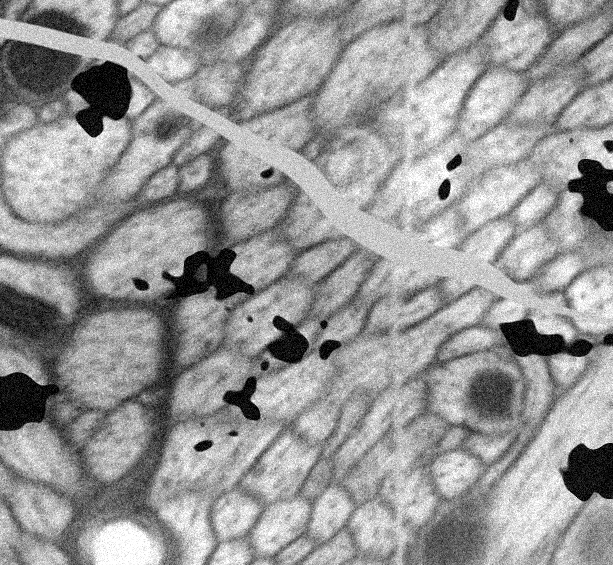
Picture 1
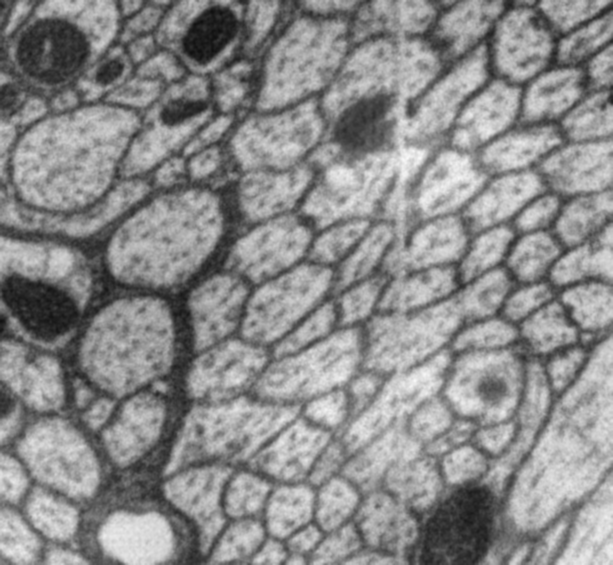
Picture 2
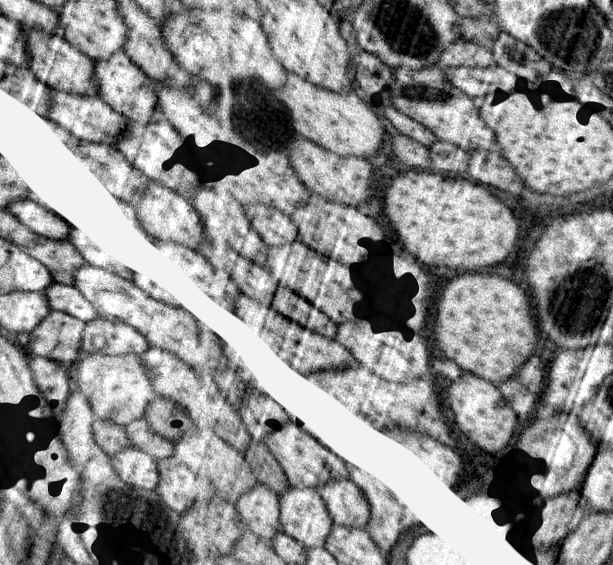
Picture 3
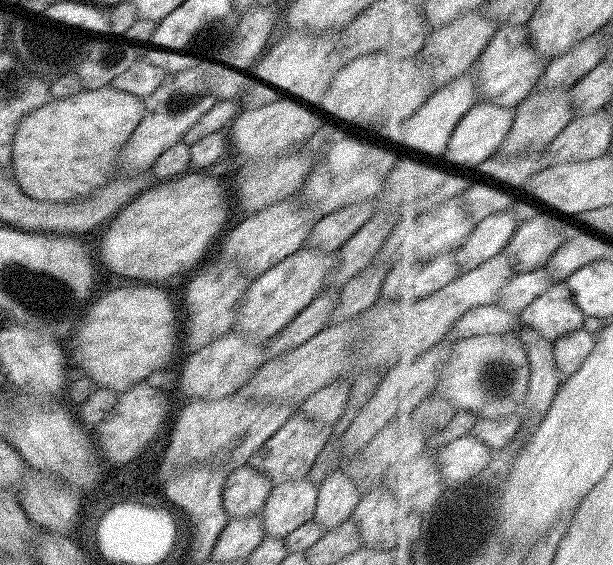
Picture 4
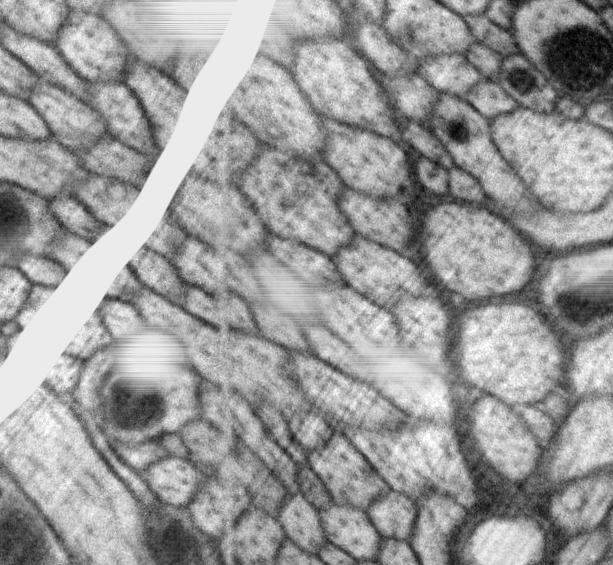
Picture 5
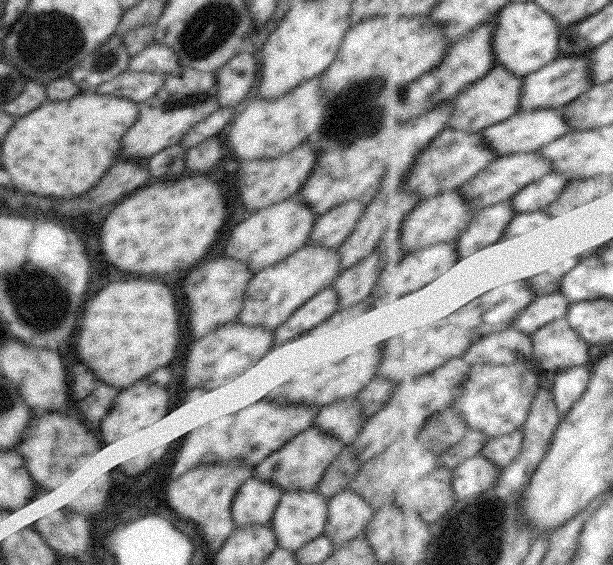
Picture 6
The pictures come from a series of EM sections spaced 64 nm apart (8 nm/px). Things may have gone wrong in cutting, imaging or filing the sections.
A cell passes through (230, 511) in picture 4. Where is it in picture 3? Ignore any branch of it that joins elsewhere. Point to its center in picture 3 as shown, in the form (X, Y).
(348, 507)

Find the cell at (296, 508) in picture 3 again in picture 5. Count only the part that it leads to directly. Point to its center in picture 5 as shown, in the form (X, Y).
(349, 528)

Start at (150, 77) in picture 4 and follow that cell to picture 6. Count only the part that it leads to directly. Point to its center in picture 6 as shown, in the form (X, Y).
(137, 86)

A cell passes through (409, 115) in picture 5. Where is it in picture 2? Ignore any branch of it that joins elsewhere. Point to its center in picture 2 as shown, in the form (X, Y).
(231, 88)

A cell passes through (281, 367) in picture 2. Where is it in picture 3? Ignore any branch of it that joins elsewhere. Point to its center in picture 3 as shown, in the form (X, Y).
(280, 345)

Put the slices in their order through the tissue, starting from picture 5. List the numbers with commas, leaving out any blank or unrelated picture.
5, 1, 4, 2, 6, 3

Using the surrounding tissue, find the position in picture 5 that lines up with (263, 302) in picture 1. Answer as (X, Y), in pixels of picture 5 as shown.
(359, 305)

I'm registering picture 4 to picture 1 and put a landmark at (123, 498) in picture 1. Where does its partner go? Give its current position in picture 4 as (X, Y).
(131, 482)

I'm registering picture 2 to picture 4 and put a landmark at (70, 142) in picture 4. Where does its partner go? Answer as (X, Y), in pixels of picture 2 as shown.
(66, 153)

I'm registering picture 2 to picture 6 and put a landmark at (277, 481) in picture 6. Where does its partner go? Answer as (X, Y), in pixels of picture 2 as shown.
(271, 469)

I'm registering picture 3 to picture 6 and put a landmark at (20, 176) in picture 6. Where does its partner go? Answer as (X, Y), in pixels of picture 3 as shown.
(603, 171)

